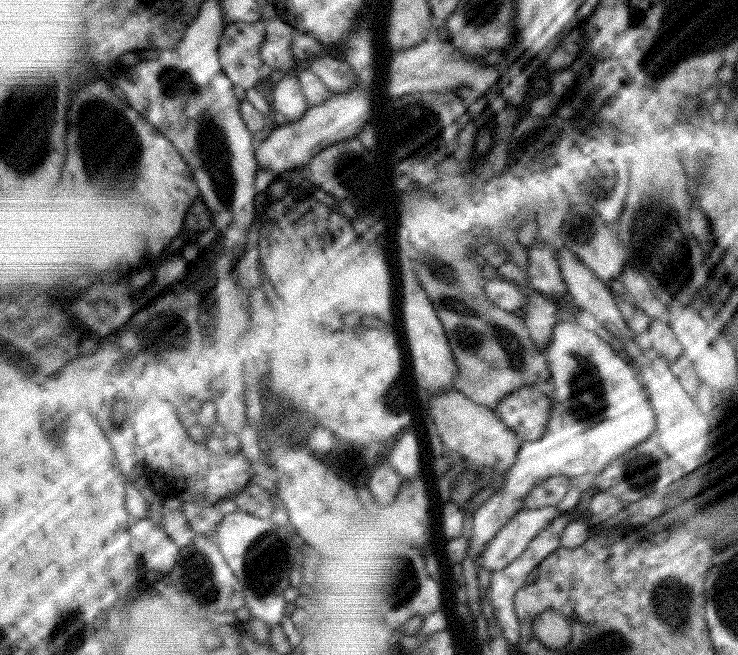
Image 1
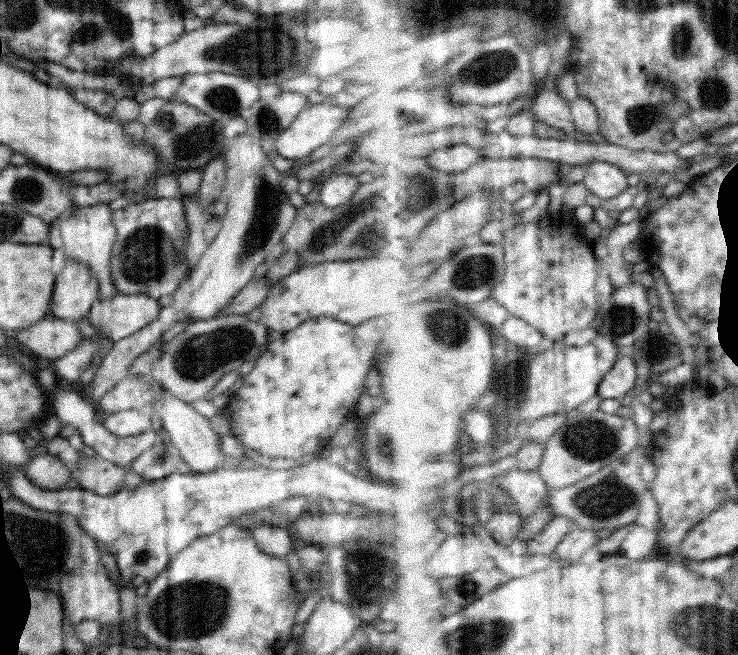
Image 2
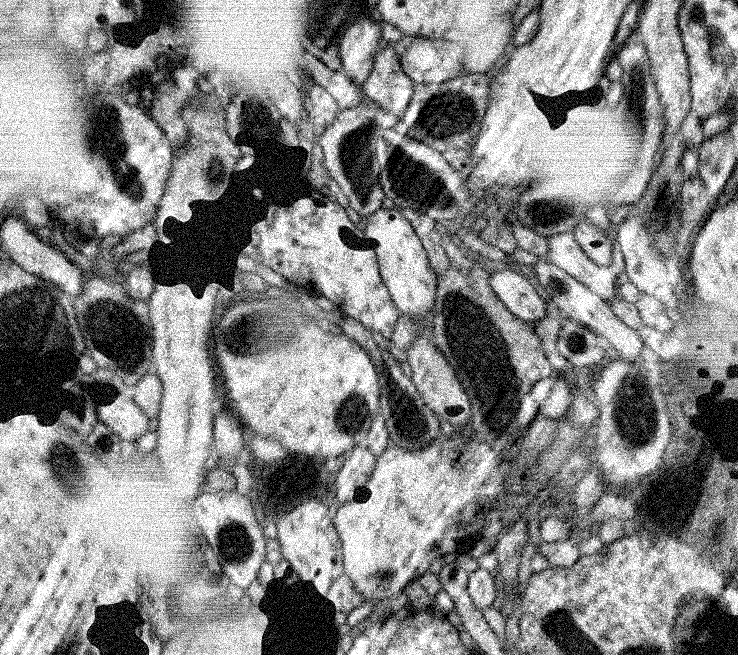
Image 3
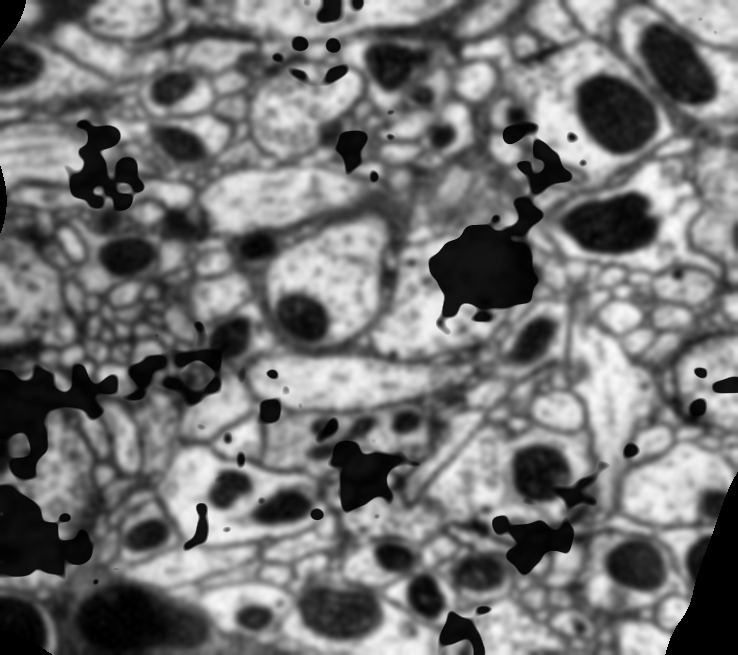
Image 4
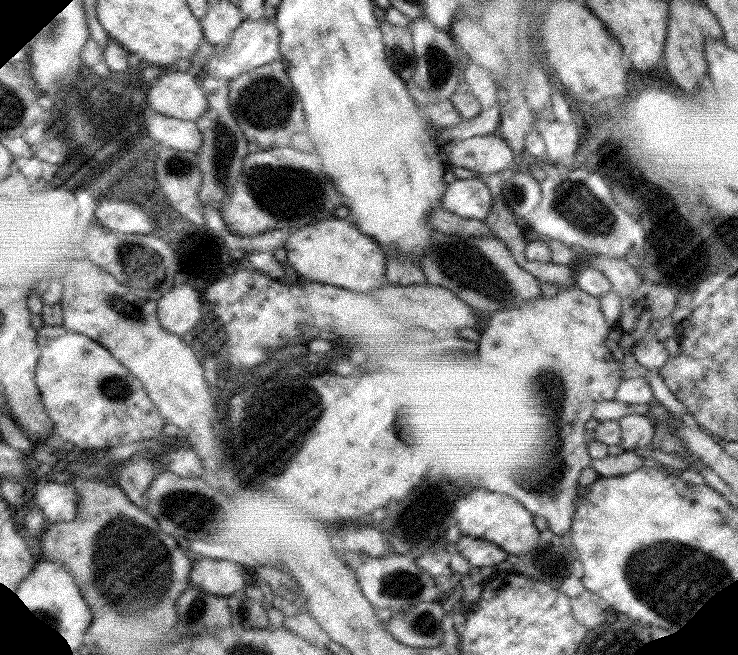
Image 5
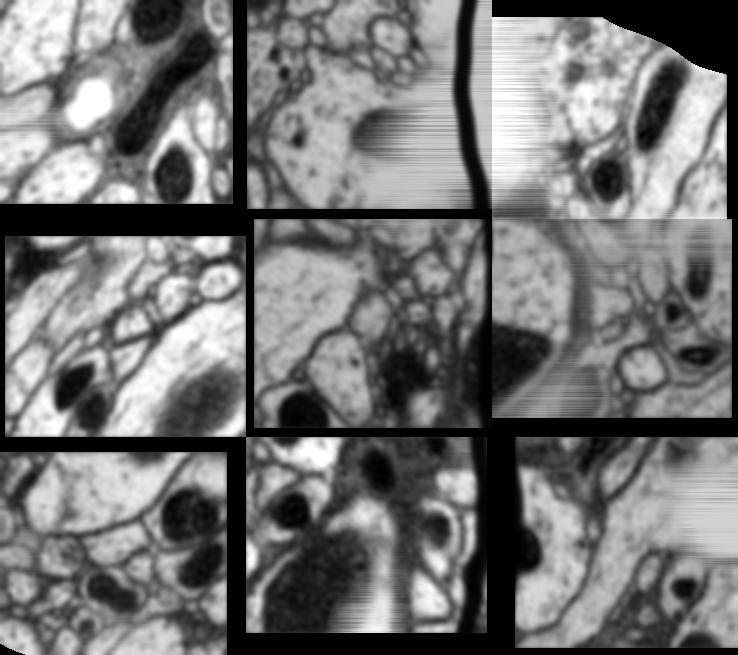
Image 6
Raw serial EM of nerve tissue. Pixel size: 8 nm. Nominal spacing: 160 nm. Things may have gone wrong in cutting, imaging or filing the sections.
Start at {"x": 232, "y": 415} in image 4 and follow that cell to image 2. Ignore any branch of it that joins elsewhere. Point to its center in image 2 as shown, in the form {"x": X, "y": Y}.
{"x": 451, "y": 230}

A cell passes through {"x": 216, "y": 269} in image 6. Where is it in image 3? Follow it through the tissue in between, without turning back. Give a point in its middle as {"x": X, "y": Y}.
{"x": 514, "y": 290}

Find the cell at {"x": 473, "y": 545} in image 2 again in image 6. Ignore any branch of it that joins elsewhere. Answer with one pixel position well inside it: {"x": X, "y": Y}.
{"x": 640, "y": 367}

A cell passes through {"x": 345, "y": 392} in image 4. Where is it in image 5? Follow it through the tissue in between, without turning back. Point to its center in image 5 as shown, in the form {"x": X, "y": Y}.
{"x": 335, "y": 250}

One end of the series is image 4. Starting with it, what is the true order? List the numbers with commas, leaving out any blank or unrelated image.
4, 1, 2, 3, 5, 6

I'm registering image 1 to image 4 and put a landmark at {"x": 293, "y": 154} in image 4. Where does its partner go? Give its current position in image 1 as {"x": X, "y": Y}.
{"x": 253, "y": 461}

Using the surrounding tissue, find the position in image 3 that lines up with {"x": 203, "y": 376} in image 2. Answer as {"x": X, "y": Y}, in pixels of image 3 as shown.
{"x": 335, "y": 167}

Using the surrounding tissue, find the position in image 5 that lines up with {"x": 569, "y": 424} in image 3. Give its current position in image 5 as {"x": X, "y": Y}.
{"x": 569, "y": 271}

